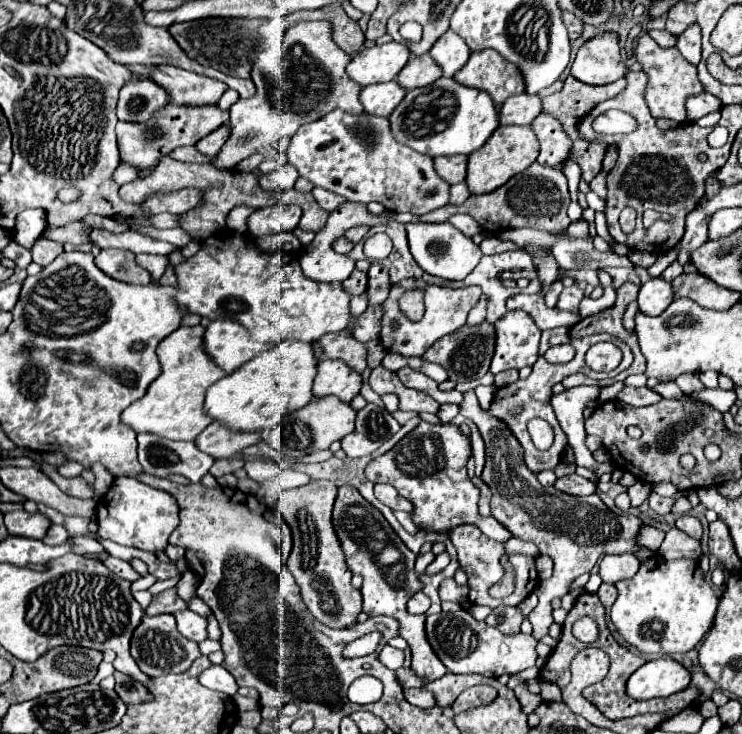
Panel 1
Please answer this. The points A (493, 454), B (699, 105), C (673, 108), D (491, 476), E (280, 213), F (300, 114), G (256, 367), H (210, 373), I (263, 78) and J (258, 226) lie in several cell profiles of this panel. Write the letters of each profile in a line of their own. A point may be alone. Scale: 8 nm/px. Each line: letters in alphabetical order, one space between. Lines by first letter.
A D
B
C
E J
F I
G
H

